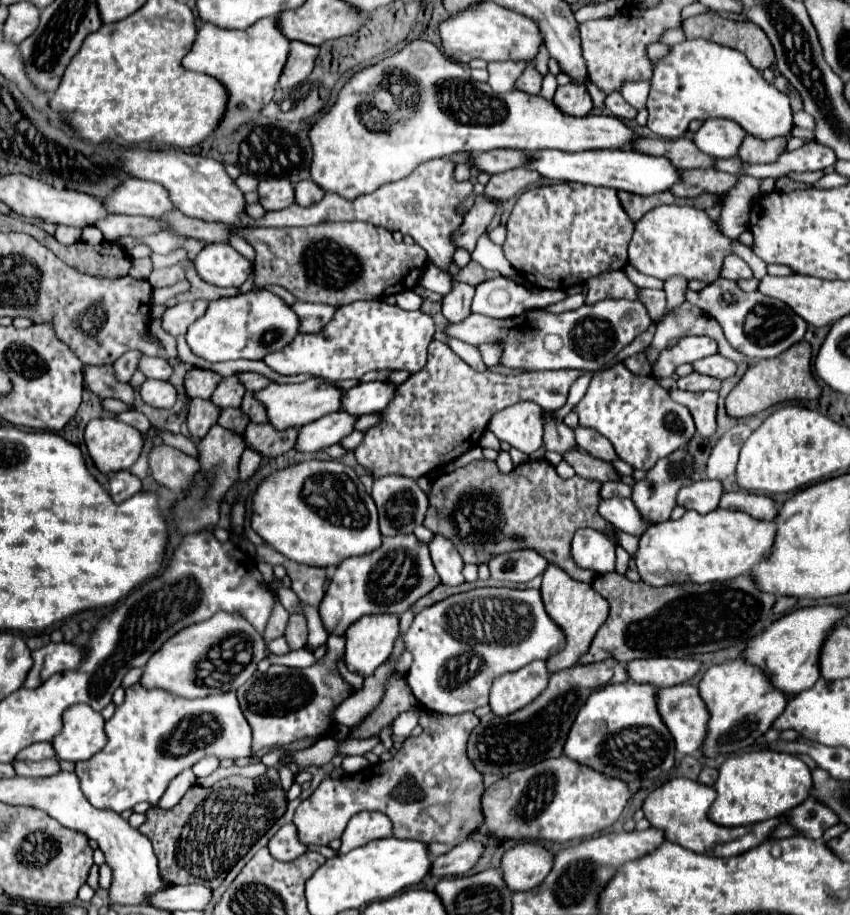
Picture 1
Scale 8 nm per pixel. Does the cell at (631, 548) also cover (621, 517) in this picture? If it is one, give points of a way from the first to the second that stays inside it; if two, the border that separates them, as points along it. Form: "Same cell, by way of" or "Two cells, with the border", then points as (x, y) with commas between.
Two cells, with the border (615, 527), (618, 528), (618, 530), (622, 530), (622, 532), (626, 532), (626, 534), (631, 534), (632, 536), (639, 537)

